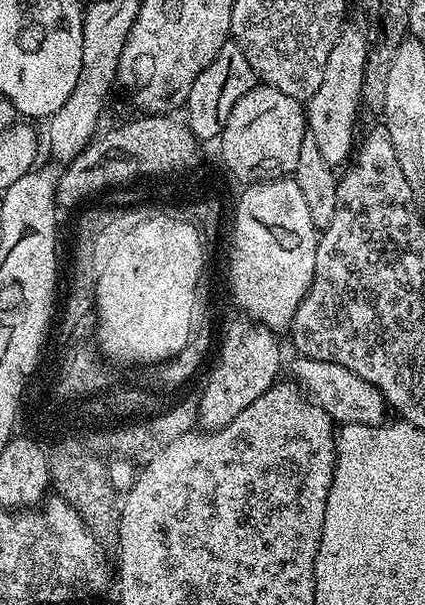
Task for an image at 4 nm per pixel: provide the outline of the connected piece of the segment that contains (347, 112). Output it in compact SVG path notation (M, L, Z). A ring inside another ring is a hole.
M352 22L342 24L339 38L335 38L335 46L331 46L331 54L324 67L323 82L319 82L319 90L315 90L305 104L307 135L315 138L315 146L319 146L324 161L334 166L344 165L355 152L357 115L363 112L361 87L370 47L371 40L365 37L363 25Z

